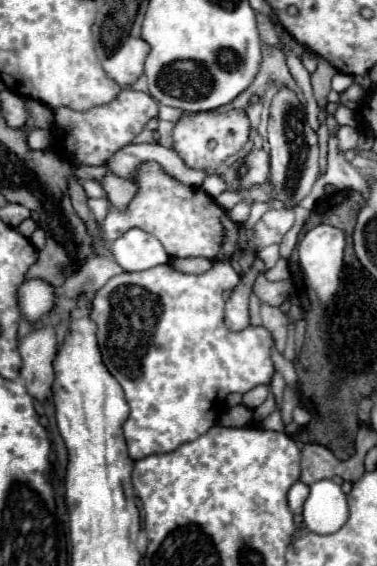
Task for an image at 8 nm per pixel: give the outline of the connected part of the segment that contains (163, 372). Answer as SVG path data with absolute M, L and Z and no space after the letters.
M215 262L213 268L201 276L193 276L193 274L181 274L181 272L175 272L169 264L161 264L161 266L155 266L151 270L143 270L143 272L123 272L119 276L113 276L93 298L93 320L97 322L99 326L99 346L101 346L101 352L103 352L103 362L107 366L107 370L117 378L117 382L123 386L125 390L125 398L129 402L129 408L131 408L131 414L129 414L129 420L125 422L123 426L123 432L125 432L125 440L127 440L127 448L129 448L129 456L133 460L137 458L145 458L145 456L151 456L153 452L155 454L163 454L163 452L171 452L175 450L179 444L183 442L191 442L191 440L197 440L201 434L205 434L211 426L217 424L219 416L221 416L221 410L223 410L223 404L225 404L225 396L231 394L231 392L239 392L239 394L245 394L249 392L251 388L259 386L259 384L269 384L271 382L271 376L275 372L275 364L273 364L273 358L271 358L271 348L273 348L273 336L267 328L263 326L249 326L245 328L243 332L231 332L225 322L223 322L223 312L225 312L225 300L223 300L223 292L237 286L241 280L241 276L233 270L233 266L229 262Z

